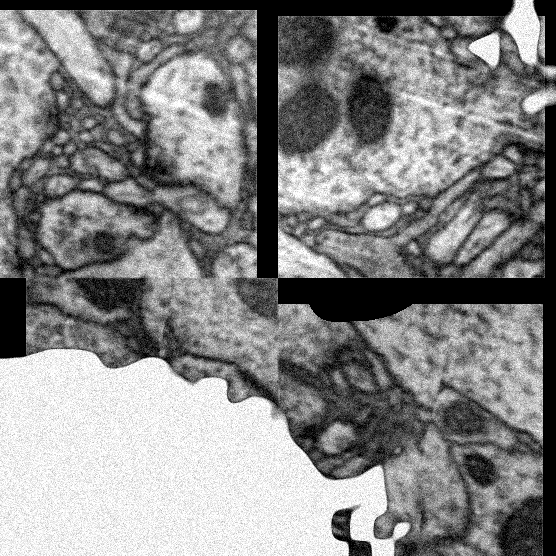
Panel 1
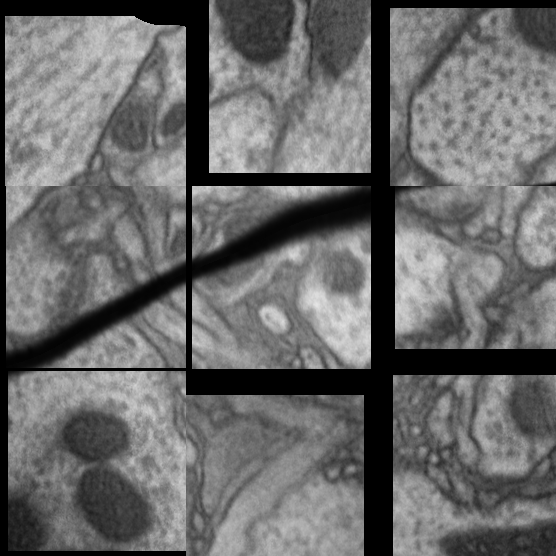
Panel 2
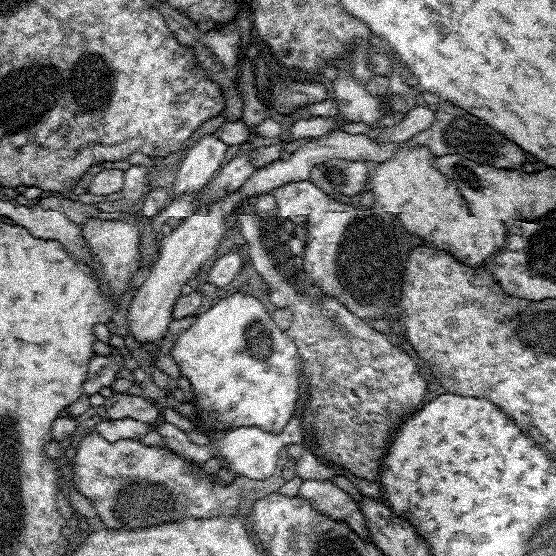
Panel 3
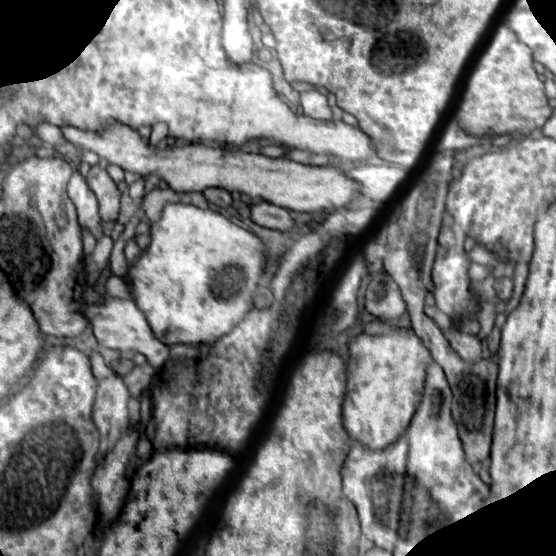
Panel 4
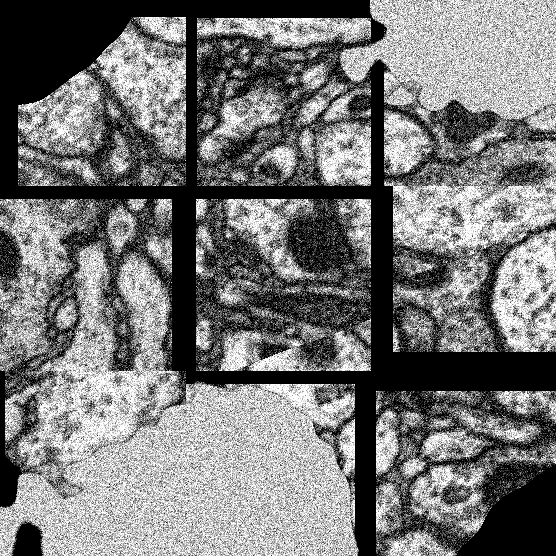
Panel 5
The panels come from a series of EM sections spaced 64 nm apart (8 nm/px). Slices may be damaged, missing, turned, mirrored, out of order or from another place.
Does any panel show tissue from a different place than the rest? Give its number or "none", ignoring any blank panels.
none

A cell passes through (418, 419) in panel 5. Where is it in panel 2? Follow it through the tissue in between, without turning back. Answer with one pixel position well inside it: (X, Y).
(490, 212)

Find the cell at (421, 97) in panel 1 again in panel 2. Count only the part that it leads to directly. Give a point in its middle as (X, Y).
(83, 448)

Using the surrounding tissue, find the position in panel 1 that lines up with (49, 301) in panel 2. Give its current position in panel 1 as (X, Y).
(283, 354)

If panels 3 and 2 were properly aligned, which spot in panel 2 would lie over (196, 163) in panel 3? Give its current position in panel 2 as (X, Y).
(165, 325)

